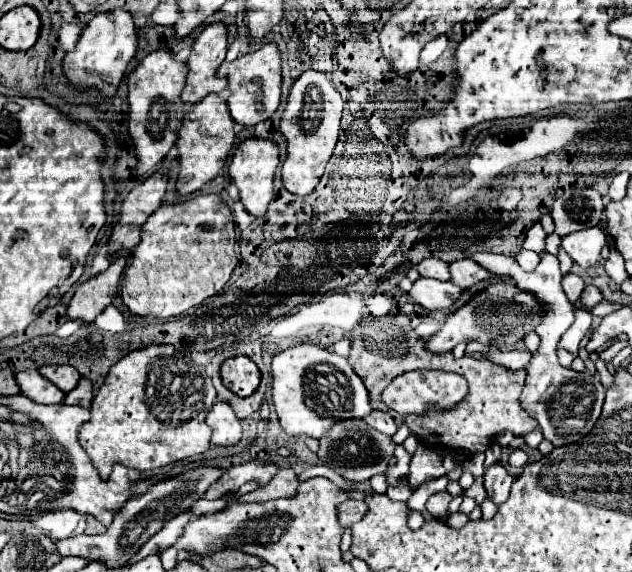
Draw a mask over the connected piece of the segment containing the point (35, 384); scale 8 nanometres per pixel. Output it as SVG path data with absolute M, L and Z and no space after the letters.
M22 370L16 374L20 392L38 404L58 404L64 398L64 392L52 382L44 380L38 370Z

